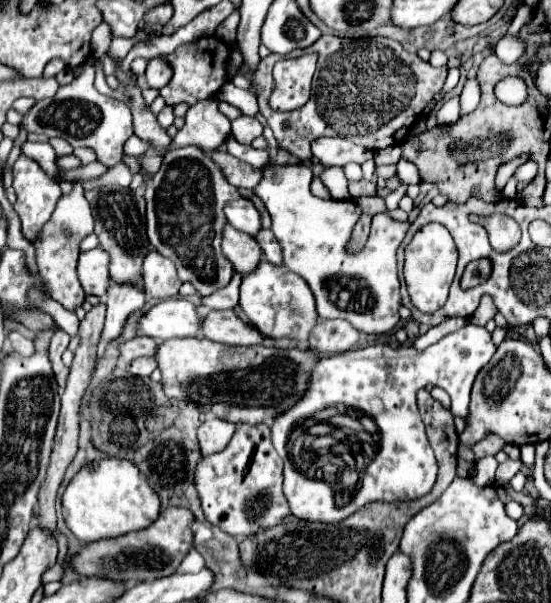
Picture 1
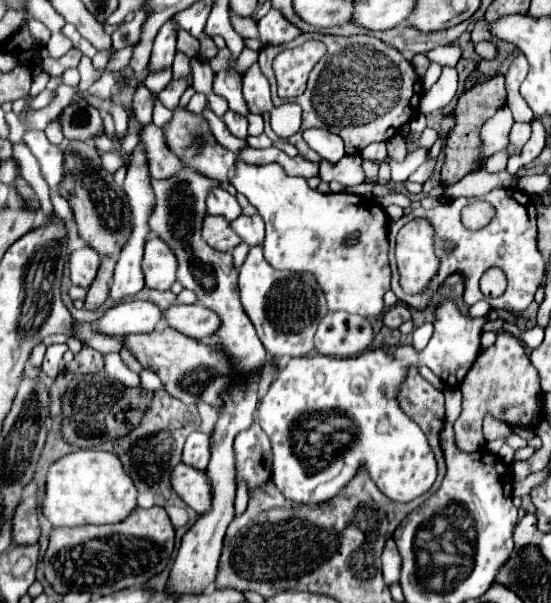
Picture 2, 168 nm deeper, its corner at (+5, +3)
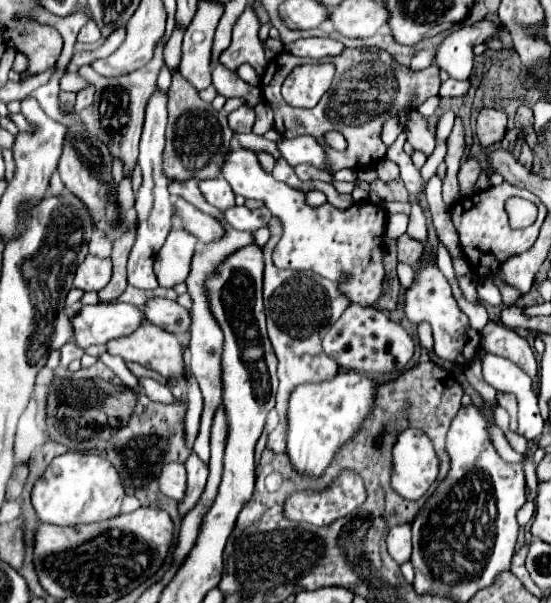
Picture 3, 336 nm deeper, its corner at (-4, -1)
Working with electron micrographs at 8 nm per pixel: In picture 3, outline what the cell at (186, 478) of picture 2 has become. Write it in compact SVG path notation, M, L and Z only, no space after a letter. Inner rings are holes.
M167 464L161 470L161 480L159 480L159 488L165 496L175 498L175 500L183 500L185 490L187 490L187 472L183 464Z

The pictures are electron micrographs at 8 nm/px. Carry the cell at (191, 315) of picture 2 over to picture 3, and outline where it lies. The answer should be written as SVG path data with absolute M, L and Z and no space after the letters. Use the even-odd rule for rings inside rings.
M153 298L151 302L147 302L145 318L155 326L167 332L173 332L177 336L189 334L189 328L191 328L191 312L179 306L177 302L165 300L165 298Z

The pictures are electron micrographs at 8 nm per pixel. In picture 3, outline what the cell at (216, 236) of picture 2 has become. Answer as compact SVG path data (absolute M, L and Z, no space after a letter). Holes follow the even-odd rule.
M177 198L173 208L175 208L175 214L181 218L183 228L187 232L191 232L193 236L197 236L197 240L201 244L209 244L209 242L213 242L213 240L217 240L217 238L221 238L225 234L223 224L215 216L203 214L193 204Z

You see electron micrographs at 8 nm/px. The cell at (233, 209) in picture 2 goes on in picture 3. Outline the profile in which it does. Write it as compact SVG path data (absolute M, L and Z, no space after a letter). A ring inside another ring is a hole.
M223 178L199 182L199 188L201 188L205 200L207 200L211 206L215 206L217 210L225 212L225 210L229 210L229 208L235 206L235 194L233 194L233 190L229 188L229 182L225 182Z

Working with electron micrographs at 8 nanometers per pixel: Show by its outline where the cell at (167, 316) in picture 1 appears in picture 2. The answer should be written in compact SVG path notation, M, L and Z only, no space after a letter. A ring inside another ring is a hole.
M130 300L108 308L98 320L96 332L112 338L120 338L126 334L144 334L152 332L160 320L162 320L162 310L156 304Z

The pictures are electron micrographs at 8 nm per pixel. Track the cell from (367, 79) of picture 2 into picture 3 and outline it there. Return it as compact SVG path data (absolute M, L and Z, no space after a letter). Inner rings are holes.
M345 48L339 56L333 56L329 60L337 66L333 84L325 92L325 96L319 100L319 104L311 110L289 106L281 96L281 84L285 76L289 74L289 70L293 70L299 64L313 62L313 60L299 58L289 52L279 52L267 64L267 70L263 72L263 78L261 78L261 90L263 90L265 100L273 106L275 130L283 138L297 138L301 134L309 134L309 136L315 136L317 140L321 134L329 130L337 130L345 136L347 150L345 152L333 152L333 150L325 152L327 168L331 168L331 172L337 172L341 168L359 170L365 166L373 166L385 156L385 150L387 150L387 146L381 140L383 124L389 118L399 116L401 110L405 108L417 110L429 96L435 96L441 84L439 68L429 66L425 70L415 72L407 66L397 64L389 52L379 50L379 48Z

